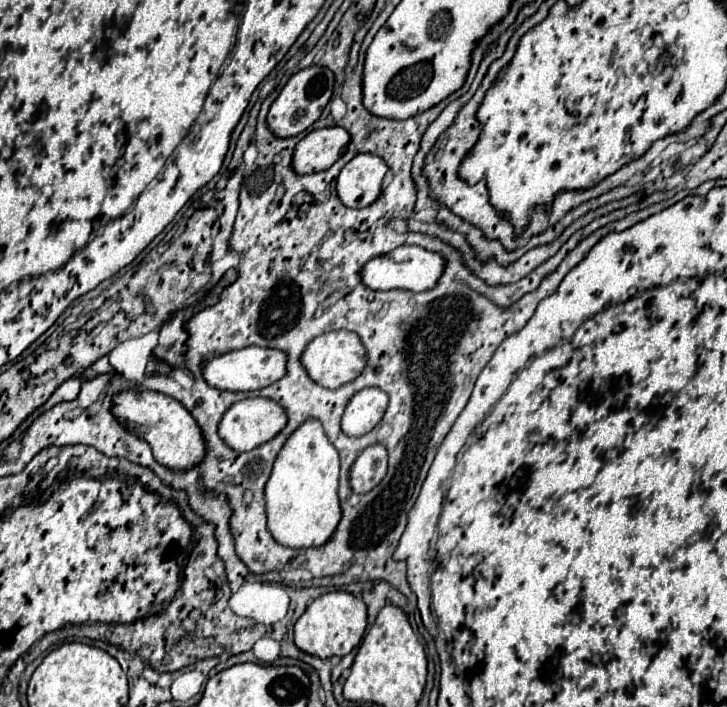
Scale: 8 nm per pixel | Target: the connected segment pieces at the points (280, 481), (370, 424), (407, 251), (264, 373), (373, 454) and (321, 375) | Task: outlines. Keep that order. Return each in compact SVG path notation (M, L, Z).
M306 419L286 439L264 487L264 501L268 531L280 545L292 549L320 547L332 537L342 517L338 501L338 451L328 441L318 419Z
M364 387L362 391L354 393L350 403L344 409L340 427L346 435L366 435L370 433L388 407L388 395L378 387Z
M402 245L396 247L394 251L386 253L386 255L378 255L374 259L370 259L362 269L360 269L360 277L362 283L372 289L372 291L390 291L390 289L408 289L408 291L426 291L432 289L442 271L444 271L444 259L438 253L426 251L418 245Z
M252 345L252 347L228 351L218 357L206 359L202 363L202 375L204 375L204 381L214 389L254 391L254 389L262 389L286 375L286 355L278 349L266 349L266 347Z
M374 443L366 447L354 465L350 467L350 487L354 493L368 493L372 491L386 475L388 469L388 455L386 447Z
M342 329L342 331L328 331L328 333L314 337L306 345L306 349L302 351L300 361L302 361L302 367L306 369L306 373L312 381L316 381L318 385L322 385L326 389L338 389L344 383L348 383L348 381L352 381L354 377L360 375L360 371L366 365L364 355L366 355L366 351L362 347L360 337L352 331Z

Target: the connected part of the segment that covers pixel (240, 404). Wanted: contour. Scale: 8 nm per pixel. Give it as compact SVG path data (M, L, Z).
M248 397L248 399L236 401L226 409L226 413L218 423L218 433L228 447L236 451L252 451L254 447L276 437L284 425L286 425L286 413L278 403L264 397Z

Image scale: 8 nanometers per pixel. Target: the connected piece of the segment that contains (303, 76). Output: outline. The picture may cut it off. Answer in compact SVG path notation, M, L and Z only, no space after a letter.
M312 65L312 67L306 67L306 69L298 71L296 75L290 77L290 81L284 85L280 95L272 103L272 107L268 111L268 119L266 119L268 129L276 137L282 137L282 139L294 137L294 135L306 131L316 119L320 119L326 103L332 97L332 87L334 87L334 73L326 67Z

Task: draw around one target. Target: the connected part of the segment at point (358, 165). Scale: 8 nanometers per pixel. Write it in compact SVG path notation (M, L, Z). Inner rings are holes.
M358 153L352 161L348 161L344 165L344 169L338 175L338 183L336 183L338 197L342 199L342 203L346 207L368 207L370 203L374 203L380 197L380 193L382 193L382 179L384 179L386 171L388 171L388 167L378 155Z

